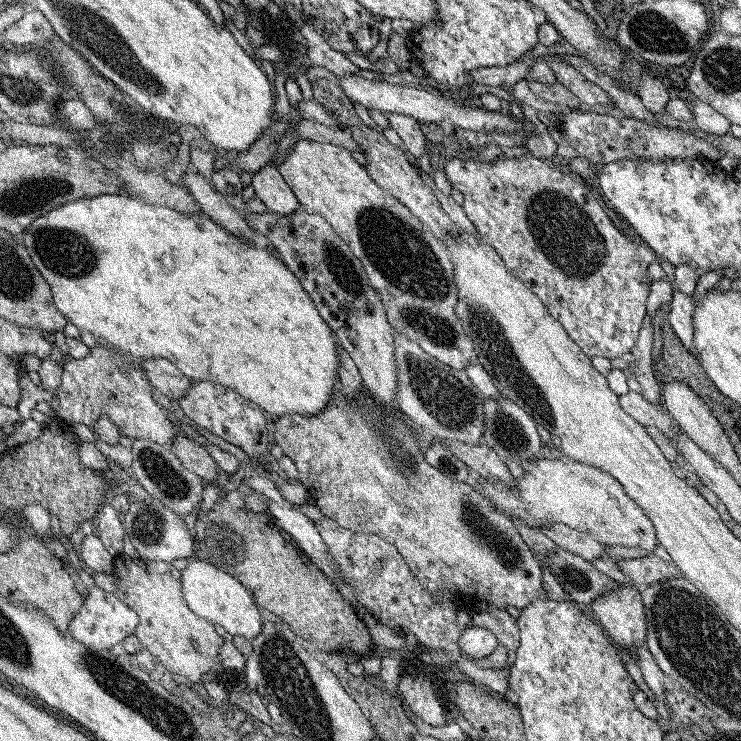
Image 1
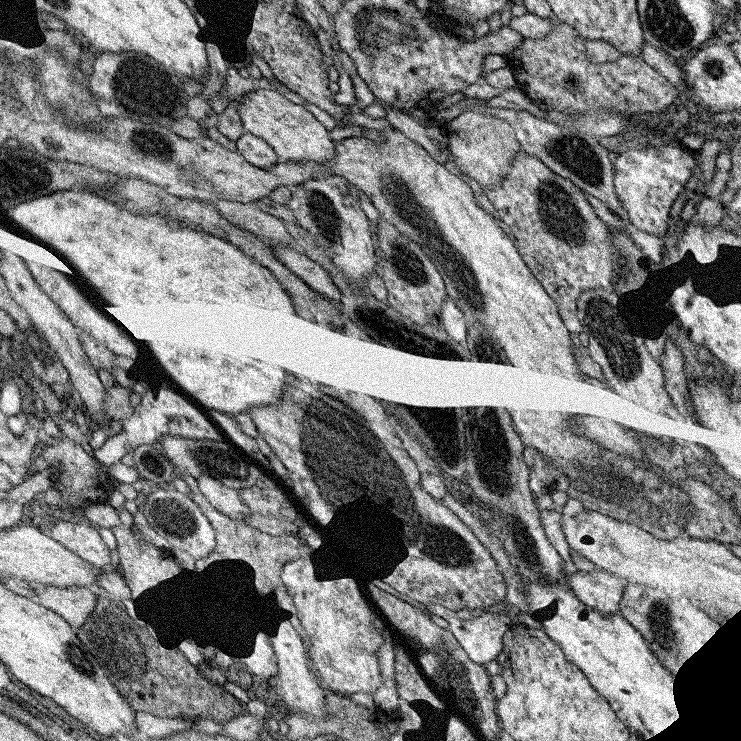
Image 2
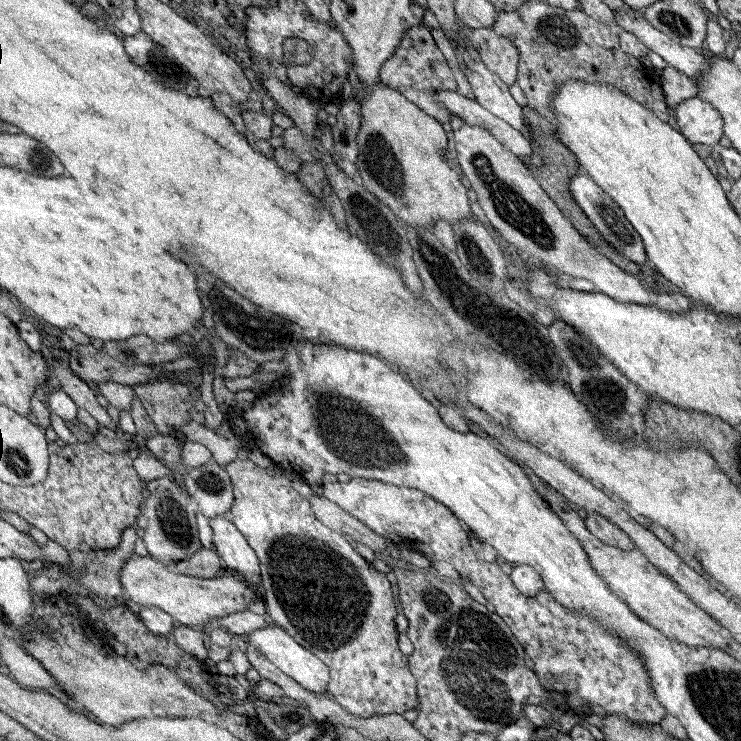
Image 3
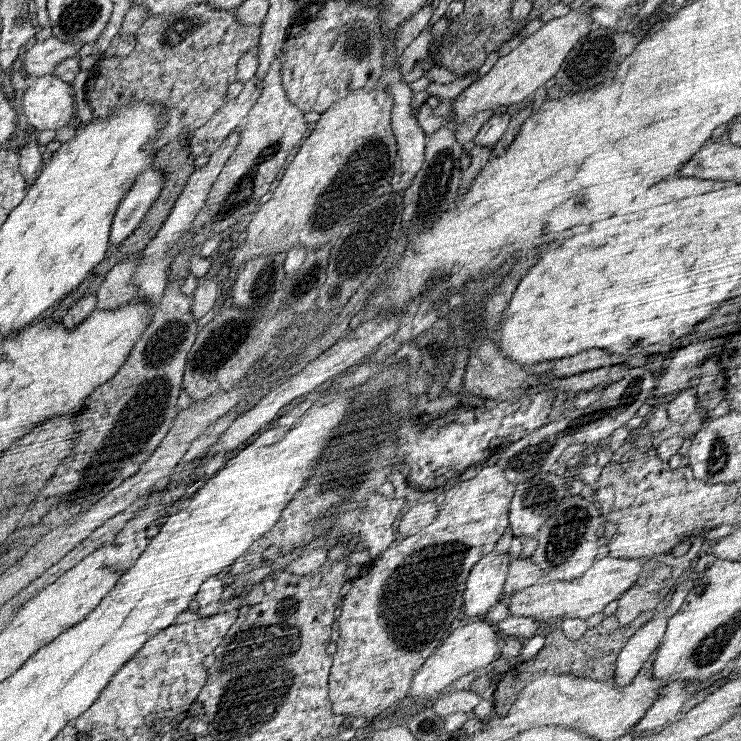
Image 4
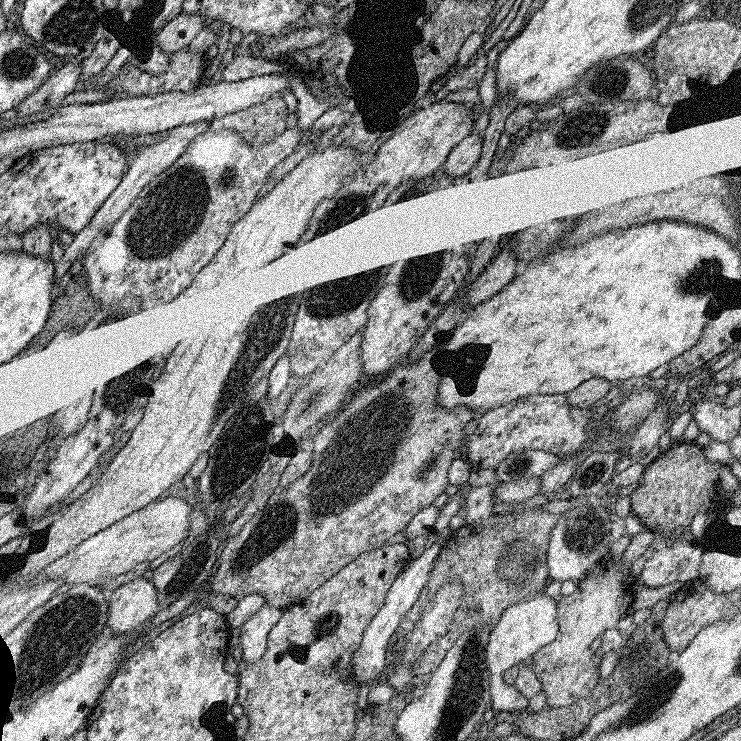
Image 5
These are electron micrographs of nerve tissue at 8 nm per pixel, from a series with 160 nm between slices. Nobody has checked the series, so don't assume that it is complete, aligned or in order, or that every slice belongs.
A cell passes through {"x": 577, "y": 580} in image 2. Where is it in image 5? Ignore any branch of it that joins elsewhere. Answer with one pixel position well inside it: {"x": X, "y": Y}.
{"x": 132, "y": 606}

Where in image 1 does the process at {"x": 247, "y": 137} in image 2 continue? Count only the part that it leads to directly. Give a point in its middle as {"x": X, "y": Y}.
{"x": 271, "y": 187}

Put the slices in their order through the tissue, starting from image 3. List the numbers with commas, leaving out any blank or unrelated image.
3, 4, 2, 5, 1

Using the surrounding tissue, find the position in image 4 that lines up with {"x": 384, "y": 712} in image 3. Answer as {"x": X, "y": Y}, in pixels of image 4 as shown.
{"x": 346, "y": 722}

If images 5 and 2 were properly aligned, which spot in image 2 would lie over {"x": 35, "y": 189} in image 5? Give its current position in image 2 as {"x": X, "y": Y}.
{"x": 701, "y": 190}

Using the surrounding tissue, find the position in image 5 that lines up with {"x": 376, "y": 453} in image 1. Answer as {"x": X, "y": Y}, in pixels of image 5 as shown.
{"x": 368, "y": 464}

